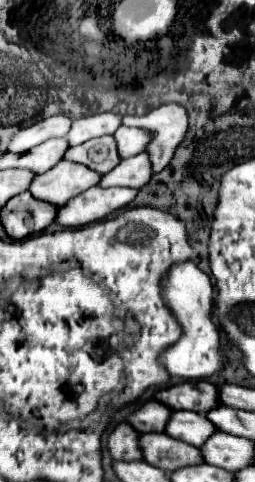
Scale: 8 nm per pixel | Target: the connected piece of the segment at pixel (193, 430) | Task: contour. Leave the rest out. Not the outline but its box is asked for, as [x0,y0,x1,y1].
[164,411,216,447]

